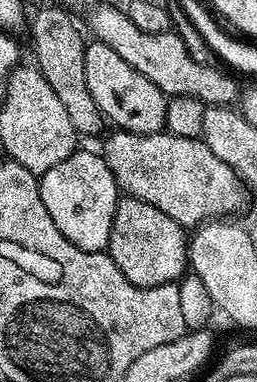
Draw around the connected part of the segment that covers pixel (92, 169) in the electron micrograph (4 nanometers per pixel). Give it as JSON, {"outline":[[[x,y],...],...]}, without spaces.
{"outline":[[[78,149],[66,161],[58,161],[54,169],[39,176],[40,196],[46,210],[66,237],[83,251],[104,251],[110,241],[116,205],[122,198],[114,173],[107,167],[103,154]]]}

